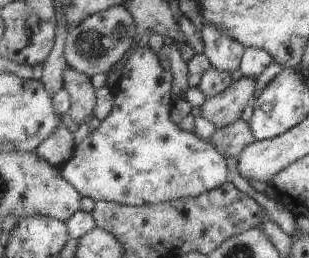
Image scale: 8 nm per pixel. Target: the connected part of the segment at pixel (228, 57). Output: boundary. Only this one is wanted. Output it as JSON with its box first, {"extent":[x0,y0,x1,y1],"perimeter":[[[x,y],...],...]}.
{"extent":[200,23,243,73],"perimeter":[[[204,23],[200,28],[200,36],[204,44],[203,55],[210,62],[211,67],[226,73],[232,73],[239,68],[243,47],[228,37],[216,25]]]}

